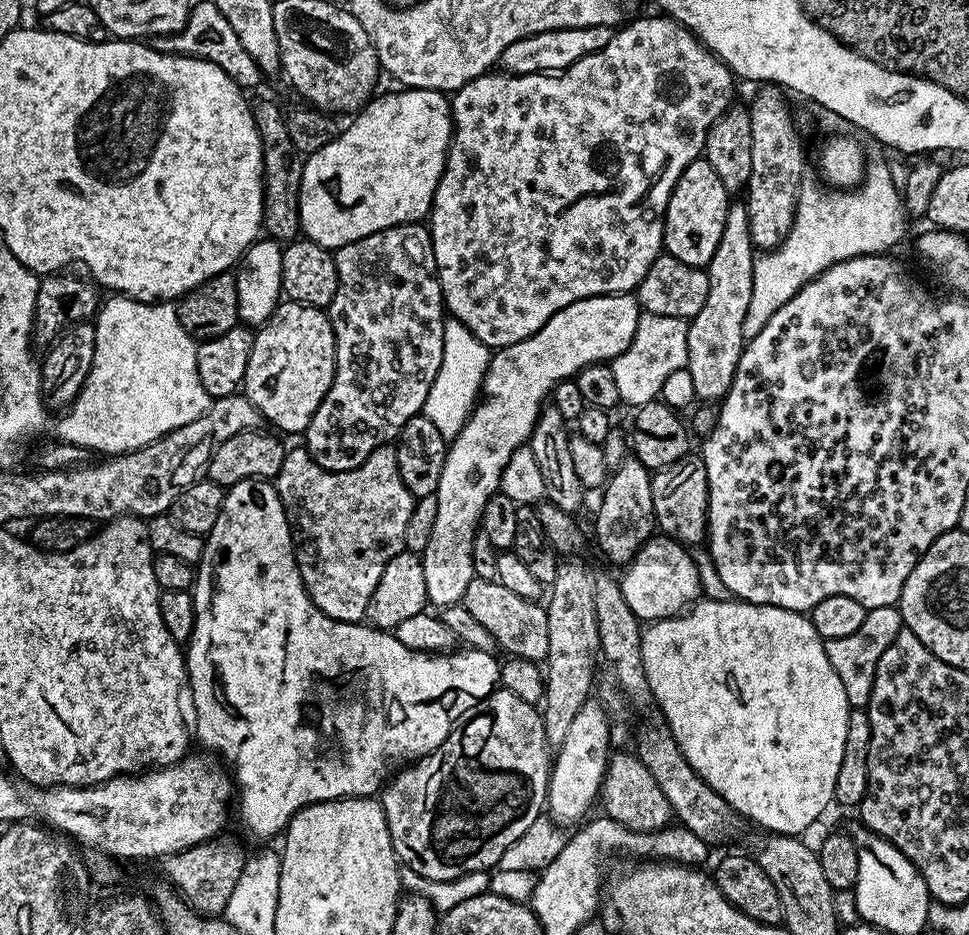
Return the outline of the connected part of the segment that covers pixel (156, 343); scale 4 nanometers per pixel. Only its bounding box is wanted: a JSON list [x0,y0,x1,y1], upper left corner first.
[59,294,210,454]

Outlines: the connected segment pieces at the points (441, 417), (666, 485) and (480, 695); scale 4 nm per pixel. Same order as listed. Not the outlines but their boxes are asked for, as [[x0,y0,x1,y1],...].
[[422,318,491,442],[652,454,708,546],[186,480,502,840]]

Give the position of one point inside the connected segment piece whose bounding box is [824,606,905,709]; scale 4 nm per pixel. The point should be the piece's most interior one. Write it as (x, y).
(855, 658)

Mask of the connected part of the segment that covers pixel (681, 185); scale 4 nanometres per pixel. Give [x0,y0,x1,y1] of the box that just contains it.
[664,158,730,268]

